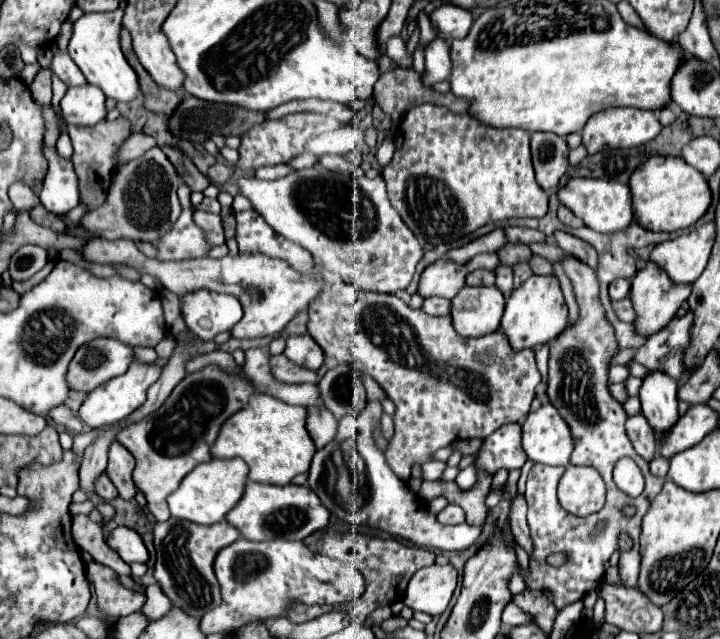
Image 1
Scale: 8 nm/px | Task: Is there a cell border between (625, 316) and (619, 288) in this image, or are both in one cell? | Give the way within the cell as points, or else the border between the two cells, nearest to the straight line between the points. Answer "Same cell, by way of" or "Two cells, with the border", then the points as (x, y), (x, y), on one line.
Two cells, with the border (611, 300), (621, 300), (629, 297)

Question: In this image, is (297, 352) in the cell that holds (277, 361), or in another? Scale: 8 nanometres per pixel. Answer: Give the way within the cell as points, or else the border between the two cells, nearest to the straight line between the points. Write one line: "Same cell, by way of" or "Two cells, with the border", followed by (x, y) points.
Two cells, with the border (283, 354), (296, 366), (317, 371)

